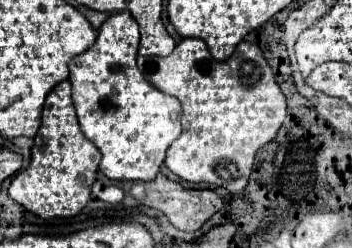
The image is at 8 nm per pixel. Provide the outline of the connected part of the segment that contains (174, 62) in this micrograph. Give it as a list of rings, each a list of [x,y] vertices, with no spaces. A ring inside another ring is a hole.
[[[183,39],[175,49],[173,49],[173,53],[171,55],[167,55],[167,57],[137,57],[137,65],[139,65],[139,69],[141,69],[141,73],[145,75],[145,79],[151,83],[151,85],[155,85],[157,89],[161,89],[163,93],[169,93],[169,95],[175,95],[179,101],[181,101],[181,105],[183,105],[183,117],[181,117],[181,121],[183,121],[183,133],[181,133],[181,137],[167,149],[167,159],[165,159],[165,165],[169,167],[169,171],[173,171],[177,177],[181,177],[181,179],[185,179],[185,181],[189,181],[189,183],[209,183],[209,185],[217,185],[217,187],[225,187],[227,191],[231,191],[231,193],[237,193],[237,191],[241,191],[241,189],[245,189],[245,185],[247,185],[247,179],[249,179],[249,175],[251,175],[251,167],[253,167],[253,161],[255,161],[255,153],[265,145],[265,143],[269,143],[269,141],[273,141],[275,139],[275,135],[277,135],[277,131],[279,131],[279,127],[283,125],[283,119],[285,119],[285,97],[283,97],[283,93],[281,93],[281,89],[279,89],[279,85],[275,83],[275,75],[273,75],[273,71],[271,71],[271,67],[267,65],[267,61],[265,61],[265,57],[263,57],[263,53],[261,53],[261,49],[257,47],[257,45],[253,45],[253,43],[247,43],[247,41],[241,41],[239,45],[237,45],[237,49],[235,49],[235,53],[231,55],[231,59],[227,59],[227,61],[215,61],[213,57],[211,57],[211,53],[209,53],[209,49],[207,49],[207,45],[201,41],[201,39]],[[223,161],[231,161],[231,163],[235,163],[237,165],[237,171],[239,171],[239,177],[235,179],[235,181],[223,181],[217,173],[215,173],[215,167],[219,165],[219,163],[223,163]]]

